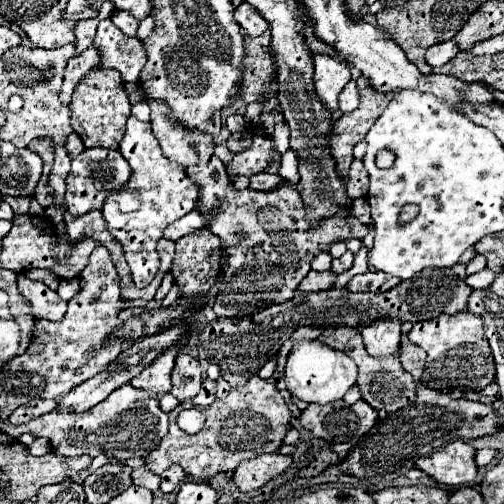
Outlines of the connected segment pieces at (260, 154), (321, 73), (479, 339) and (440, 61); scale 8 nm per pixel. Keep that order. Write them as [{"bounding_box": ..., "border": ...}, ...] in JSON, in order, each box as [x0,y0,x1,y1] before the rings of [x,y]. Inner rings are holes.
[{"bounding_box":[227,136,275,180],"border":[[[255,136],[253,146],[241,154],[237,154],[229,164],[227,164],[227,176],[229,180],[237,176],[253,176],[259,172],[265,172],[269,156],[275,152],[271,138],[267,136]]]},{"bounding_box":[315,56,351,112],"border":[[[315,56],[315,90],[323,106],[331,112],[337,110],[337,96],[341,88],[351,80],[349,64],[333,56]]]},{"bounding_box":[408,312,495,392],"border":[[[459,312],[455,316],[441,314],[427,322],[417,322],[408,334],[409,339],[427,350],[425,386],[433,390],[473,390],[481,392],[495,380],[495,362],[489,342],[483,332],[483,320],[471,312]]]},{"bounding_box":[425,40,459,66],"border":[[[447,40],[447,42],[443,42],[443,44],[435,44],[435,46],[431,46],[429,50],[427,50],[427,54],[425,54],[425,62],[429,64],[429,66],[443,66],[443,64],[447,64],[455,54],[459,52],[459,46],[453,42],[453,40]]]}]

